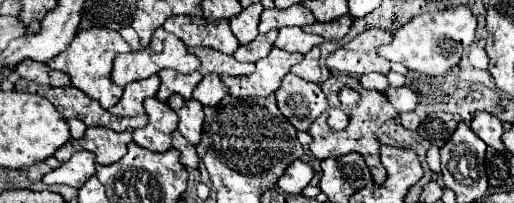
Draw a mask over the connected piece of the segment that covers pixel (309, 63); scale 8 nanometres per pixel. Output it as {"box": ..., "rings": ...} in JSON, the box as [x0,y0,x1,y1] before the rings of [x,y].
{"box":[291,47,321,81],"rings":[[[319,47],[311,49],[305,59],[297,65],[291,67],[291,73],[295,73],[297,77],[305,79],[305,81],[319,81],[319,75],[321,75],[321,69],[319,69]]]}

